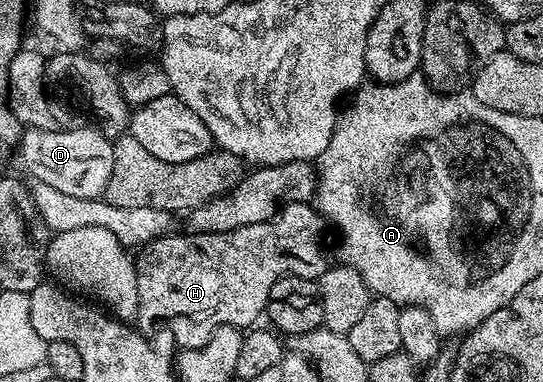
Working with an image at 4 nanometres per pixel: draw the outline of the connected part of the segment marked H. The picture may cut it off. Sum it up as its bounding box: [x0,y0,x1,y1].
[136,202,328,350]

